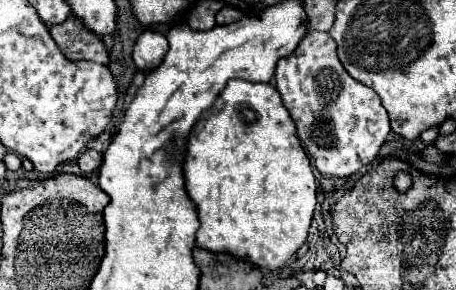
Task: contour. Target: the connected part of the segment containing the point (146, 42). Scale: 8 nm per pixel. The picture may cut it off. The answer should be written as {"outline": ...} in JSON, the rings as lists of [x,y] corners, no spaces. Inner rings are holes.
{"outline":[[[144,31],[138,37],[132,55],[138,69],[150,71],[162,63],[166,53],[168,53],[168,39],[158,31]]]}

